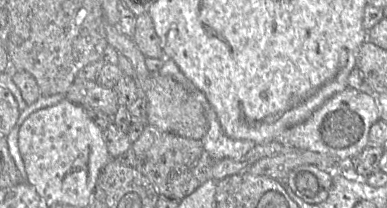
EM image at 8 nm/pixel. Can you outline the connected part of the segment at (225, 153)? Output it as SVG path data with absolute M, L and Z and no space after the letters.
M206 109L206 119L208 131L200 141L212 160L241 161L256 146L253 141L237 140L226 136L214 110Z

